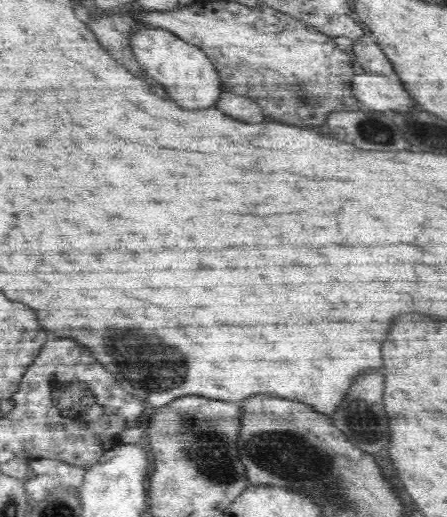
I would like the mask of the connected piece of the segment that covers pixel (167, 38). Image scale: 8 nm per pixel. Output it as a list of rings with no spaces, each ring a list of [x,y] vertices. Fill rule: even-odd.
[[[143,27],[133,37],[131,42],[134,54],[137,56],[142,71],[151,71],[151,75],[167,87],[167,95],[181,107],[189,111],[199,111],[213,107],[221,101],[225,92],[220,75],[205,52],[196,45],[191,45],[174,33],[162,29]]]

